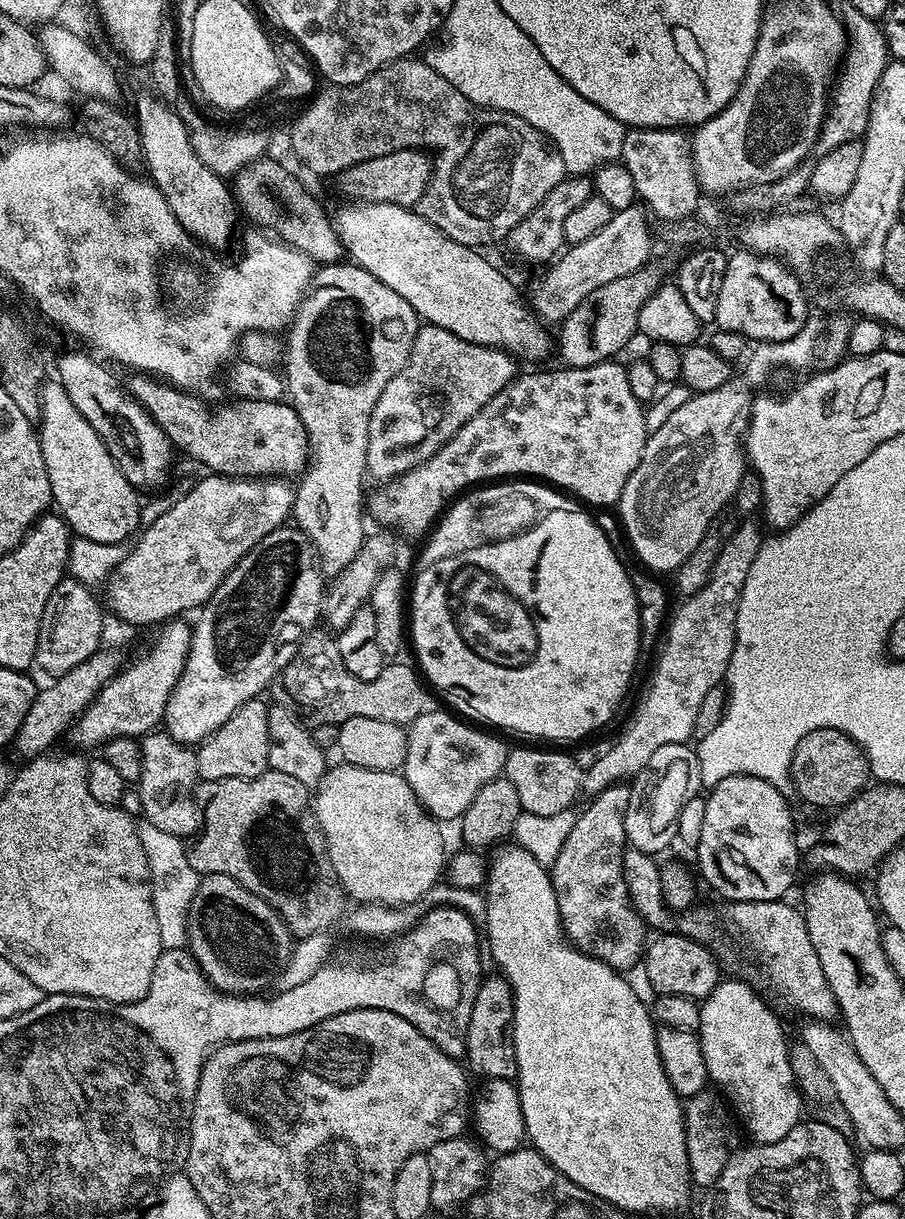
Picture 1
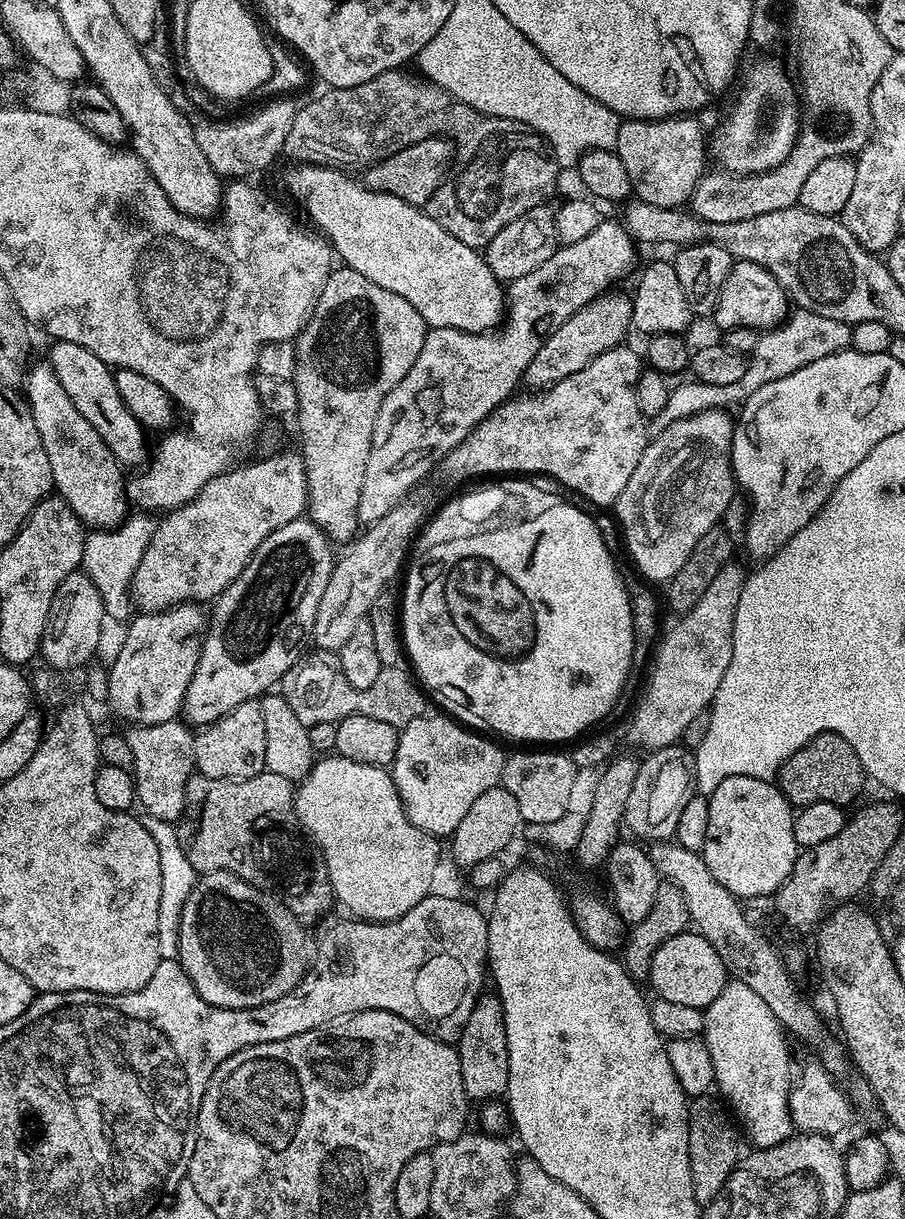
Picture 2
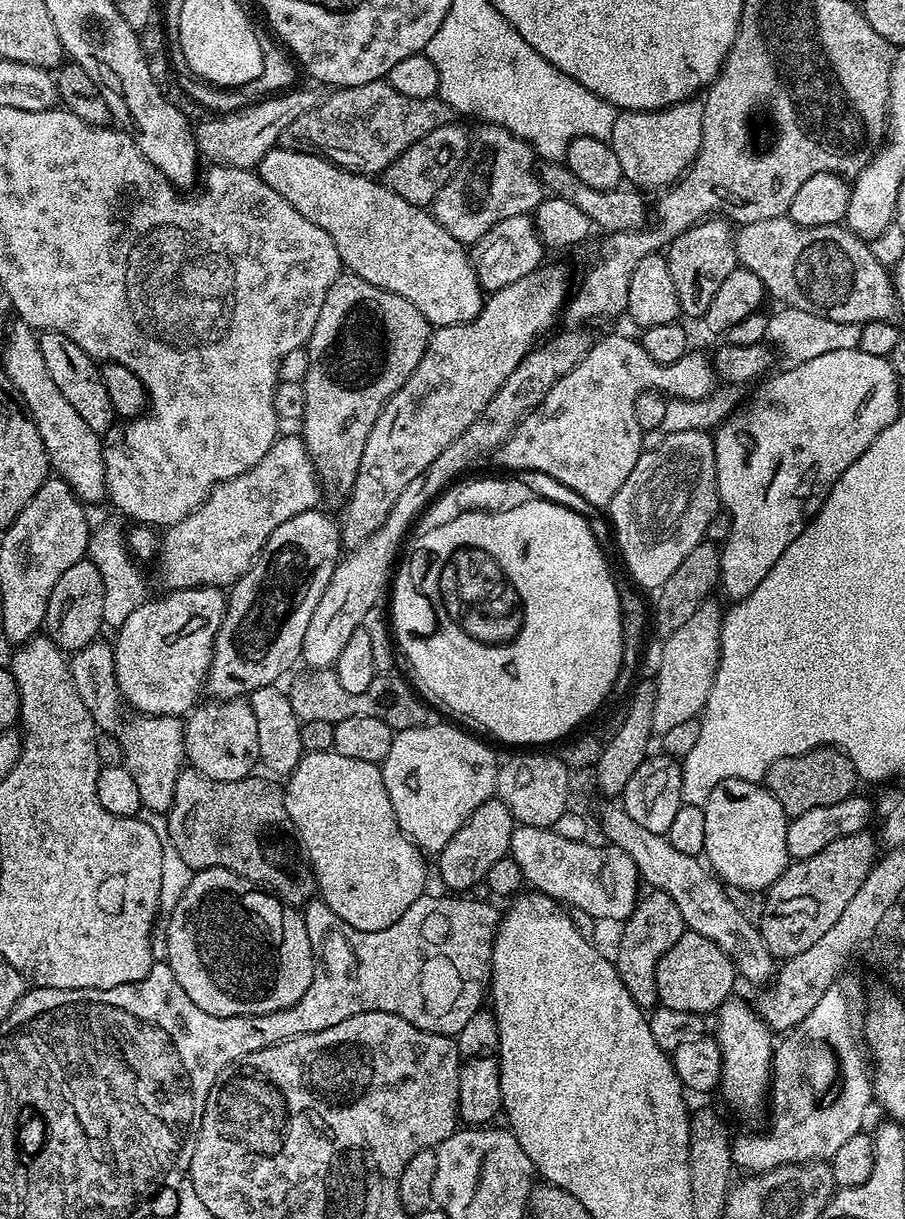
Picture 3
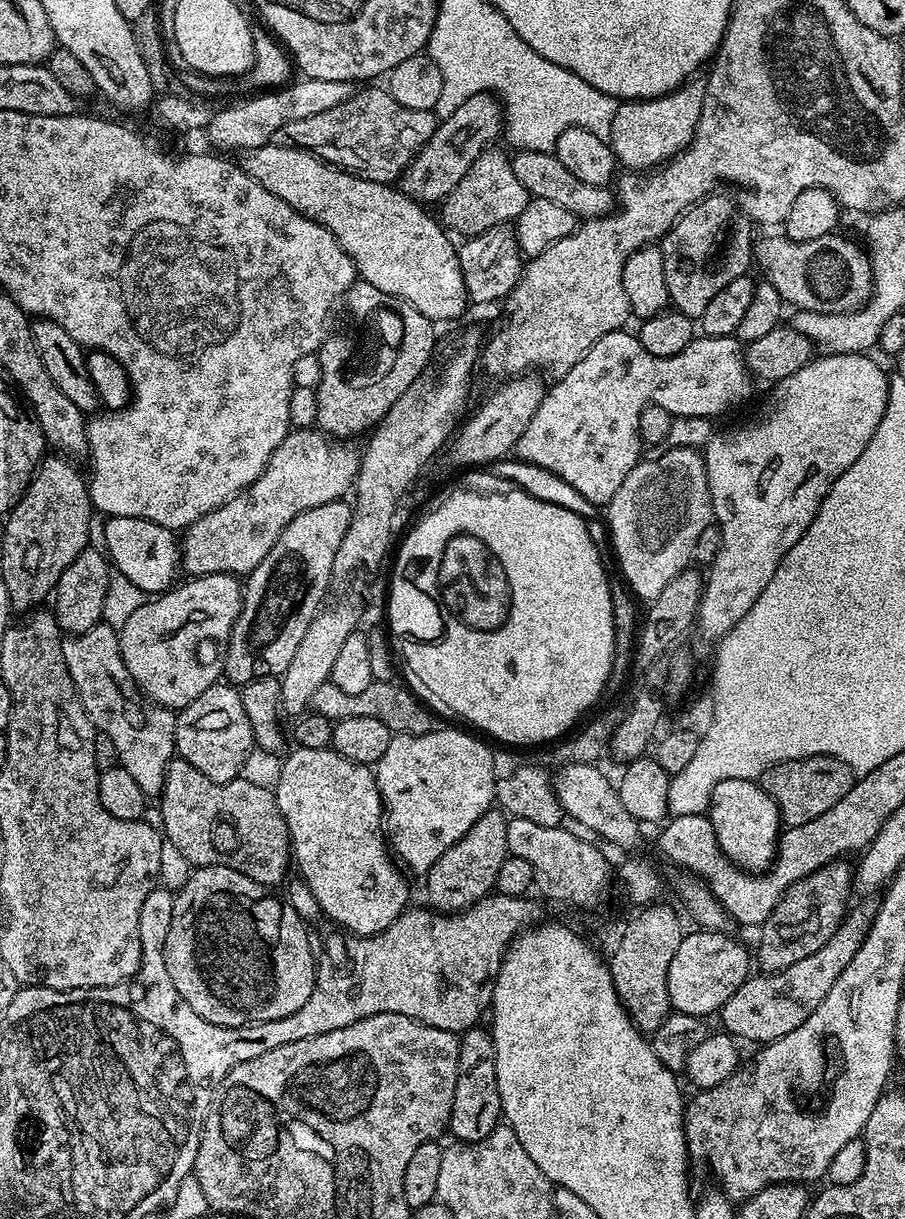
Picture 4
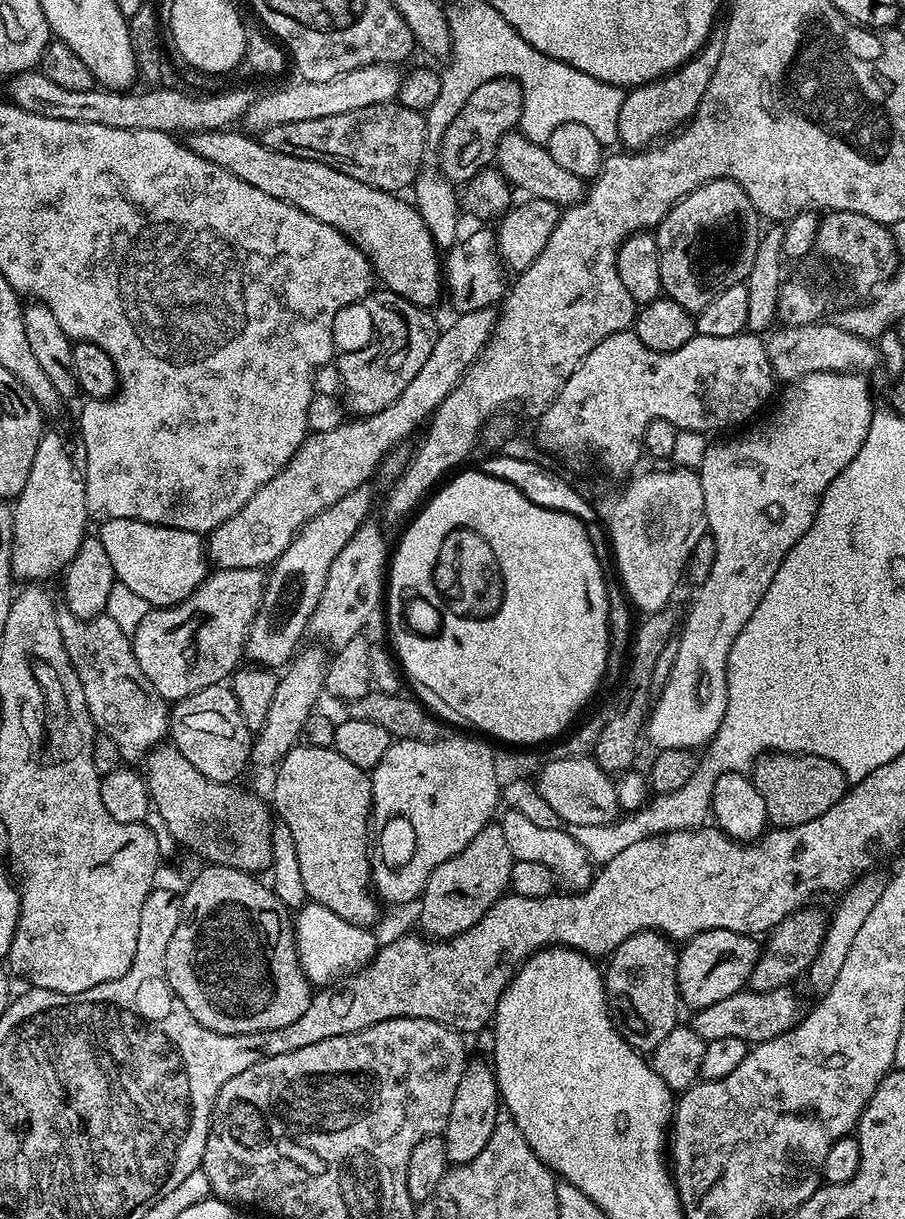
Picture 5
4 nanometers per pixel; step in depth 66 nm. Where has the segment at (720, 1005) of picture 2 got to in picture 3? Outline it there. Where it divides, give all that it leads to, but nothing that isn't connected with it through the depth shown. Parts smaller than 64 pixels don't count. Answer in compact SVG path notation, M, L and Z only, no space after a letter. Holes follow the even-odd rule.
M731 996L717 1009L718 1028L714 1038L719 1043L722 1054L723 1074L720 1094L738 1112L754 1114L768 1098L771 1085L772 1053L774 1051L773 1033L759 1017L751 1003L738 996Z

